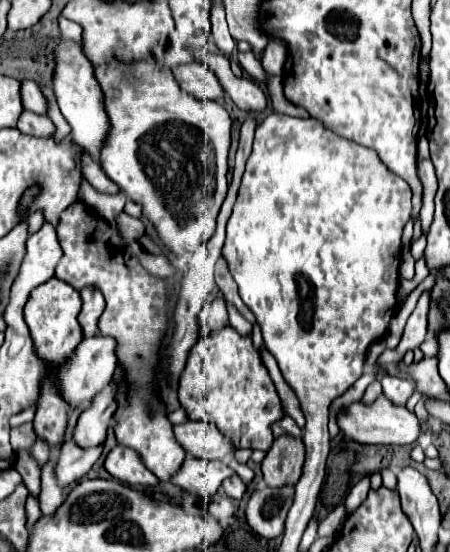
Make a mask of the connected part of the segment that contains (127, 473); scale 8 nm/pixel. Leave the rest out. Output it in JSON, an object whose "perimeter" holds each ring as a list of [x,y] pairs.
{"perimeter":[[[121,445],[109,451],[105,459],[105,469],[111,473],[111,477],[127,485],[157,485],[159,483],[157,477],[153,477],[153,473],[149,473],[149,469],[145,469],[145,465],[137,461],[137,453]]]}

